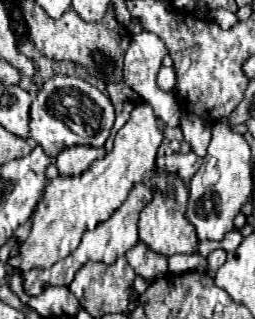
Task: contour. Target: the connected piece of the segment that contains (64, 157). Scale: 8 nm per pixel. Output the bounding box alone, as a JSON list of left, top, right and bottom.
[57,148,105,176]

